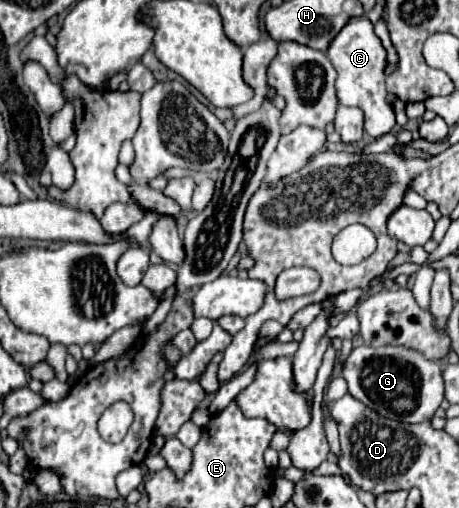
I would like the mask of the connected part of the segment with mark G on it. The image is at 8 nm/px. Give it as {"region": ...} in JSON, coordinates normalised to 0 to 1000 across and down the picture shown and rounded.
{"region":[[[800,681],[765,689],[747,717],[747,744],[760,756],[760,776],[817,807],[821,815],[865,831],[922,831],[939,823],[965,787],[961,717],[922,701],[922,693],[887,681]]]}

